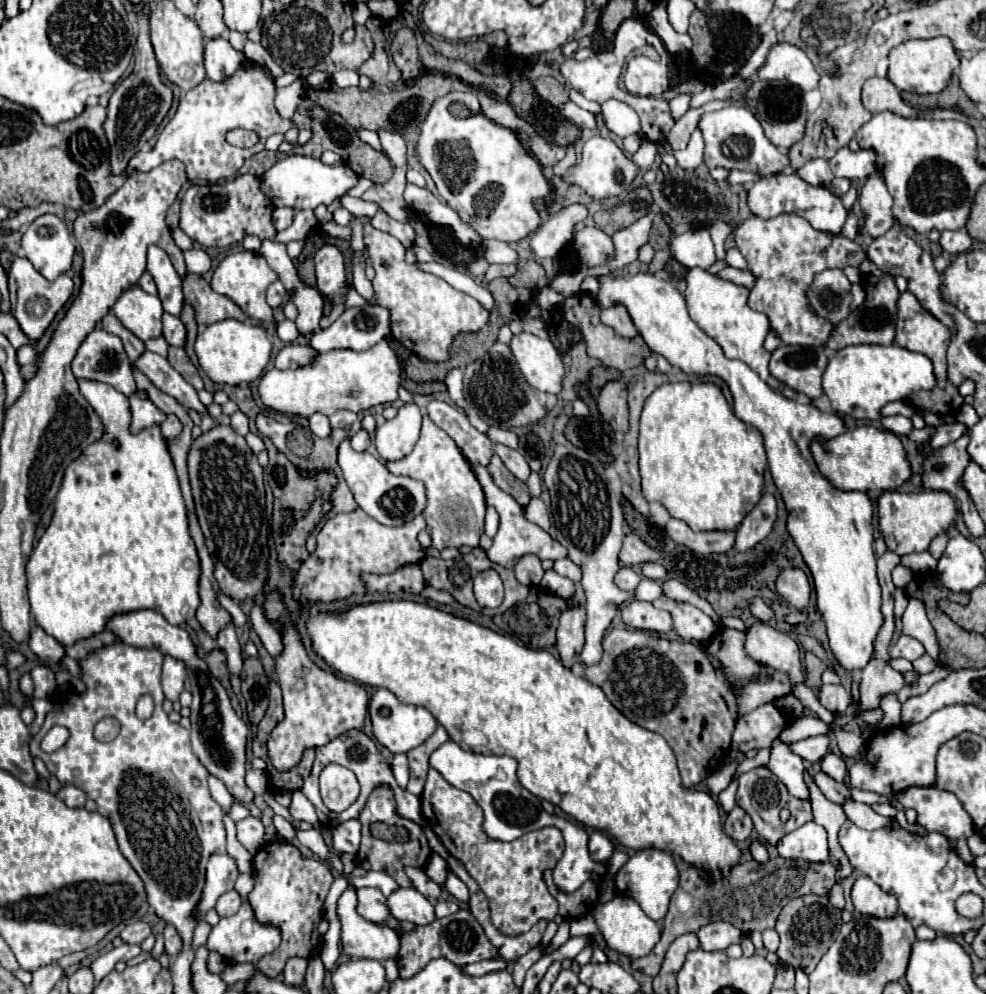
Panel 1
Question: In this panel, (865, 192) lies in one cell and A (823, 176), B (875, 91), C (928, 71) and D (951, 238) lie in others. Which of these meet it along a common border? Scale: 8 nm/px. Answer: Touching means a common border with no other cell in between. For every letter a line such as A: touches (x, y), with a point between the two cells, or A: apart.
A: apart
B: apart
C: apart
D: apart

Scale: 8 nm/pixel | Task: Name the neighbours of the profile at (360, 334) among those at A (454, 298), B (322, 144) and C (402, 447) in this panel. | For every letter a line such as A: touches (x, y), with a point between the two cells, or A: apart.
A: touches (389, 314)
B: apart
C: apart

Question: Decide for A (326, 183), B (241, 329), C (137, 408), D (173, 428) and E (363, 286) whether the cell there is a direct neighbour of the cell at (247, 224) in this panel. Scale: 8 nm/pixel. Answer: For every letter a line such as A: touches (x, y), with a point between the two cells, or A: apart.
A: touches (265, 194)
B: apart
C: apart
D: apart
E: apart

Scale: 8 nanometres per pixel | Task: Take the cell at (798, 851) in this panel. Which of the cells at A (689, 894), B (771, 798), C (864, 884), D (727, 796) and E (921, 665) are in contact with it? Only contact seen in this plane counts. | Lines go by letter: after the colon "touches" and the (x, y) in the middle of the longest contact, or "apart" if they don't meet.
A: touches (804, 859)
B: touches (793, 830)
C: apart
D: apart
E: apart

